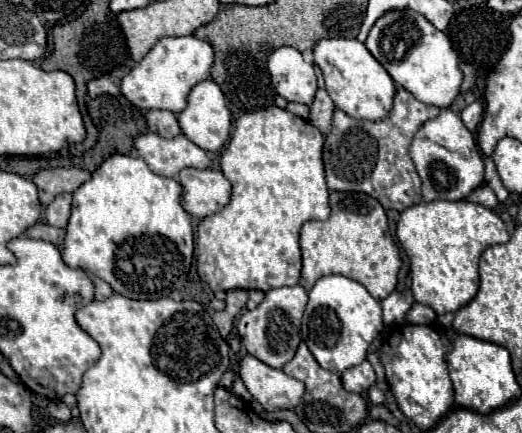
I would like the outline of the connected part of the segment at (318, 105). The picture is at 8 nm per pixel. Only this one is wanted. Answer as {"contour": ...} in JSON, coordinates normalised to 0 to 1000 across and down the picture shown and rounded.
{"contour":[[[611,206],[603,219],[603,233],[596,238],[592,284],[603,289],[619,312],[626,312],[638,284],[638,256],[642,256],[642,238],[634,233],[623,206]]]}

